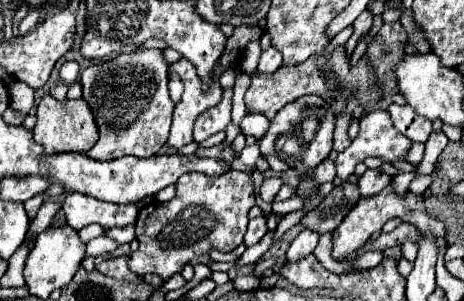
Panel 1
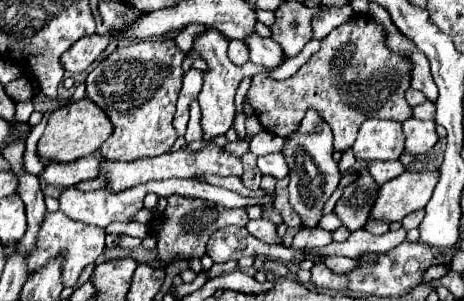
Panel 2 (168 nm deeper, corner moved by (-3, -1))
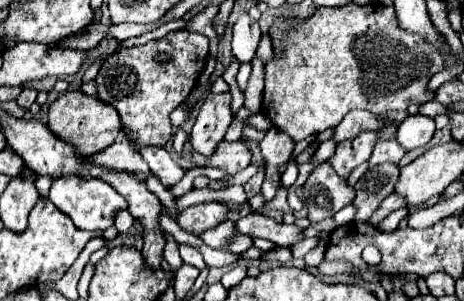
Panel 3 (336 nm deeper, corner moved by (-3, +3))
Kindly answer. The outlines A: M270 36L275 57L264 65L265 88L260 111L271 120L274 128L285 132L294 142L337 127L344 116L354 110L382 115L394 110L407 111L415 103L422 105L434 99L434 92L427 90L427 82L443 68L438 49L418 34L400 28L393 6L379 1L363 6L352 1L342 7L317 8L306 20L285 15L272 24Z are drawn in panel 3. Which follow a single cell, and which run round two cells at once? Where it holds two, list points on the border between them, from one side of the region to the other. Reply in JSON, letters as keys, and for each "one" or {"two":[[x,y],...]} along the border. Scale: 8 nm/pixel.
{"A":"one"}

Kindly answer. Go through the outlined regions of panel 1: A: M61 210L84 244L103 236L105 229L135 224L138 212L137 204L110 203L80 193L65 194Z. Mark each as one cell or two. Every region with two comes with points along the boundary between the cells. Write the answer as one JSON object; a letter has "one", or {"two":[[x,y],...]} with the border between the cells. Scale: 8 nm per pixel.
{"A":{"two":[[104,229],[97,223],[91,223],[78,230]]}}

